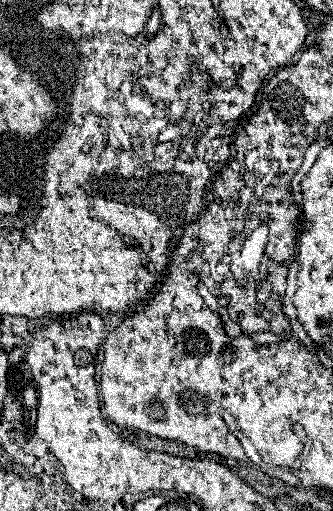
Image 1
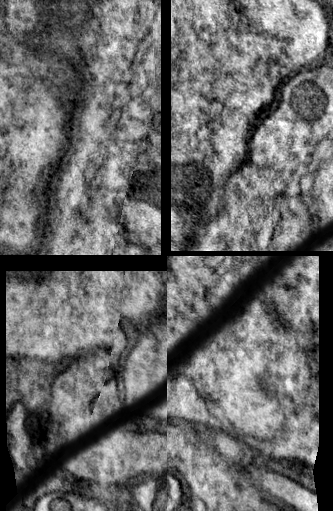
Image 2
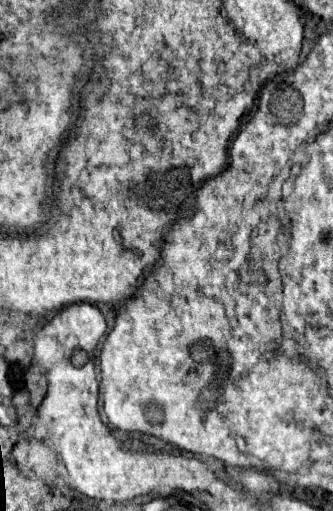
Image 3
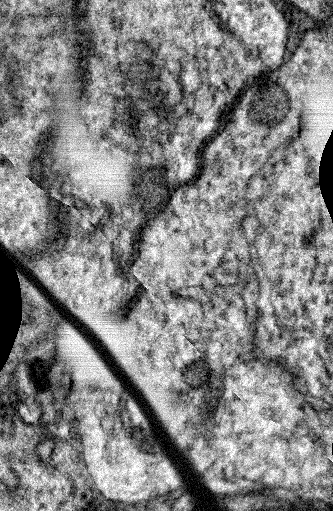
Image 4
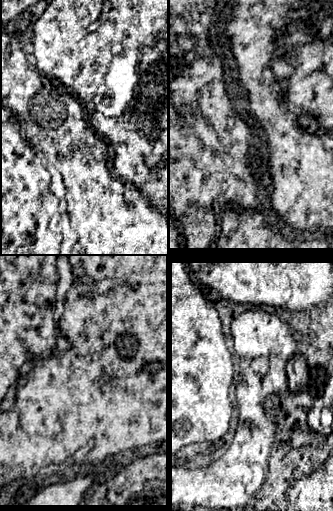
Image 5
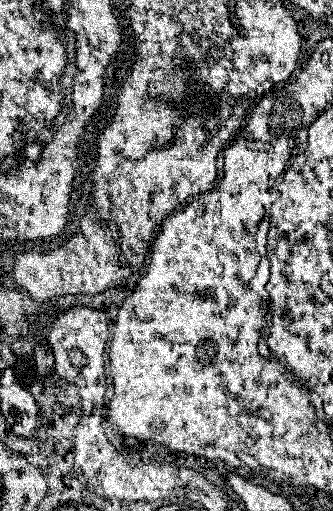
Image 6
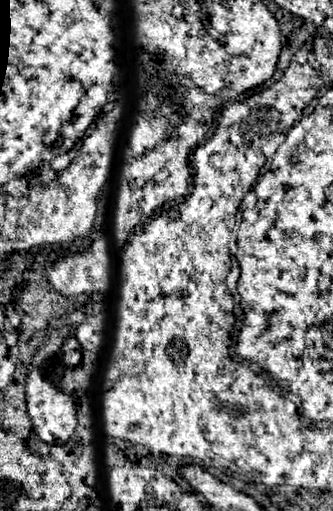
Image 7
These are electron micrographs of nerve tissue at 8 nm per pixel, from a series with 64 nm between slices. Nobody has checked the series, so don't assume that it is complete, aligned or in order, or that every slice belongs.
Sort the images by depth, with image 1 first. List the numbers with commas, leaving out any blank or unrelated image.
1, 2, 3, 4, 5, 6, 7

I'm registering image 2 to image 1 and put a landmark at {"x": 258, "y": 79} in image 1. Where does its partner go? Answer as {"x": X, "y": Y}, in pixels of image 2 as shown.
{"x": 278, "y": 75}

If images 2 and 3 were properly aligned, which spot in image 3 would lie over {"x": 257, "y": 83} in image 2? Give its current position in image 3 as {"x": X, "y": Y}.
{"x": 239, "y": 90}

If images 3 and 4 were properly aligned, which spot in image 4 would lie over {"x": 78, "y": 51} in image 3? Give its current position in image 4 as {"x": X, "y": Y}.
{"x": 53, "y": 54}

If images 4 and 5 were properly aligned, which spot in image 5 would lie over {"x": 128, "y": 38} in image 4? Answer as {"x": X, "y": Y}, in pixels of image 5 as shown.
{"x": 186, "y": 30}

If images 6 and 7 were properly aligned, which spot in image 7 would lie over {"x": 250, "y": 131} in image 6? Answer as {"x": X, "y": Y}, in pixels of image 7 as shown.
{"x": 225, "y": 131}

